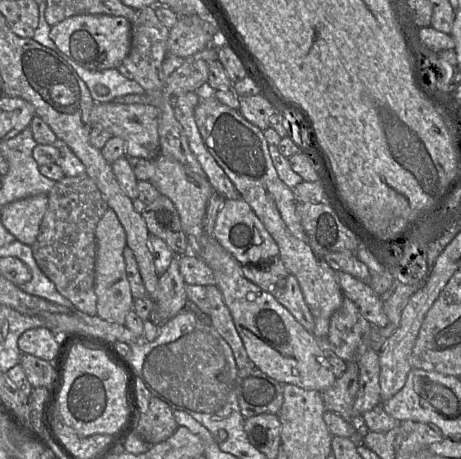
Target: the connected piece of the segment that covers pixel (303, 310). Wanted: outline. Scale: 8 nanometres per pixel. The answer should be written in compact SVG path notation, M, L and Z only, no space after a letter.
M289 274L285 279L283 293L276 298L294 318L309 332L315 327L315 317L311 313L297 278Z

